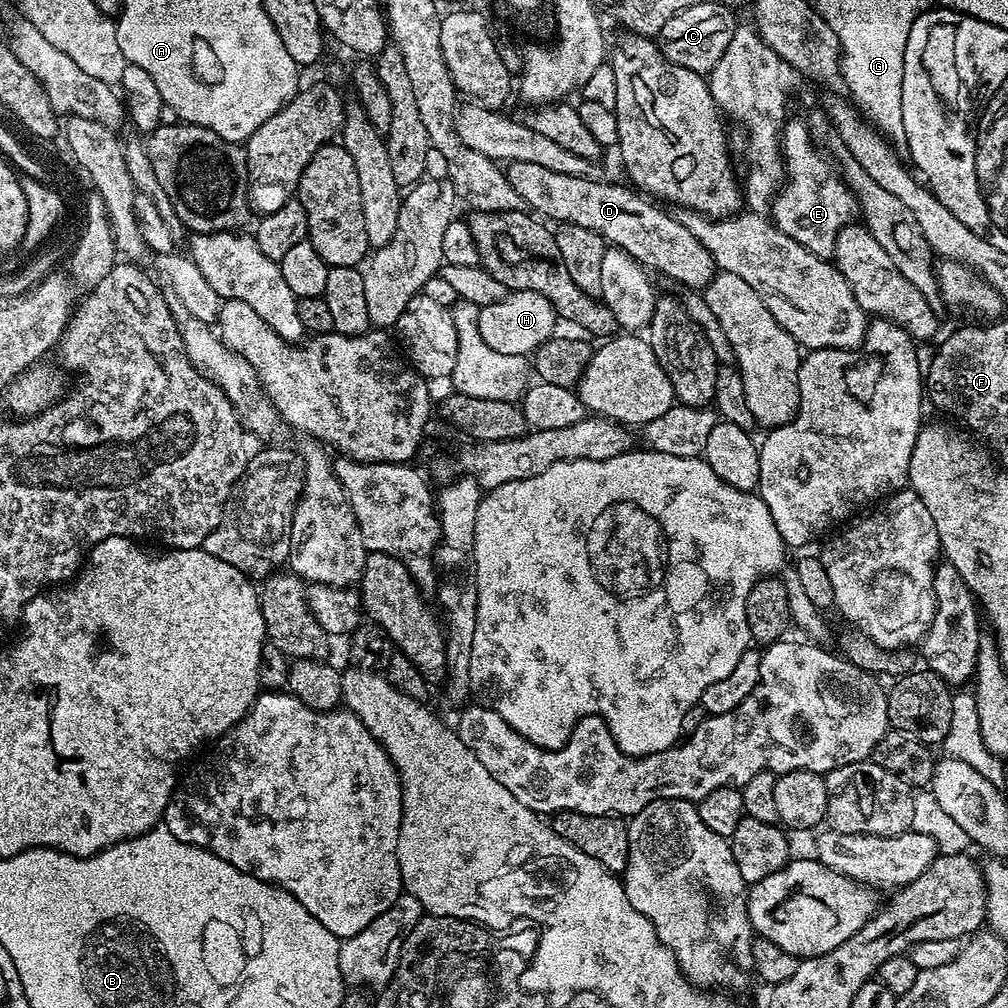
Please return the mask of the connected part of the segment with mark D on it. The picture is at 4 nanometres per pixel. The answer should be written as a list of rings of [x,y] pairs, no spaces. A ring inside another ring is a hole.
[[[511,162],[506,168],[510,186],[520,195],[521,201],[537,217],[545,221],[556,220],[560,224],[577,224],[586,226],[586,230],[594,230],[594,234],[604,237],[609,245],[625,251],[636,259],[644,268],[653,273],[661,272],[672,280],[677,280],[677,285],[685,288],[703,290],[716,275],[718,269],[710,252],[686,226],[672,213],[663,212],[659,203],[645,198],[639,191],[631,187],[623,188],[620,184],[607,184],[604,180],[596,180],[592,176],[575,176],[574,174],[554,174],[554,170],[546,170],[546,166],[538,166],[538,162]]]

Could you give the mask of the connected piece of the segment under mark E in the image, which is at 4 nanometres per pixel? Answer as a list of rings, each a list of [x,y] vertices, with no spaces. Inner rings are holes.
[[[789,119],[780,136],[786,183],[770,205],[770,219],[782,234],[794,238],[816,256],[832,256],[838,234],[858,216],[856,196],[838,171],[837,165],[818,147],[805,121]]]

